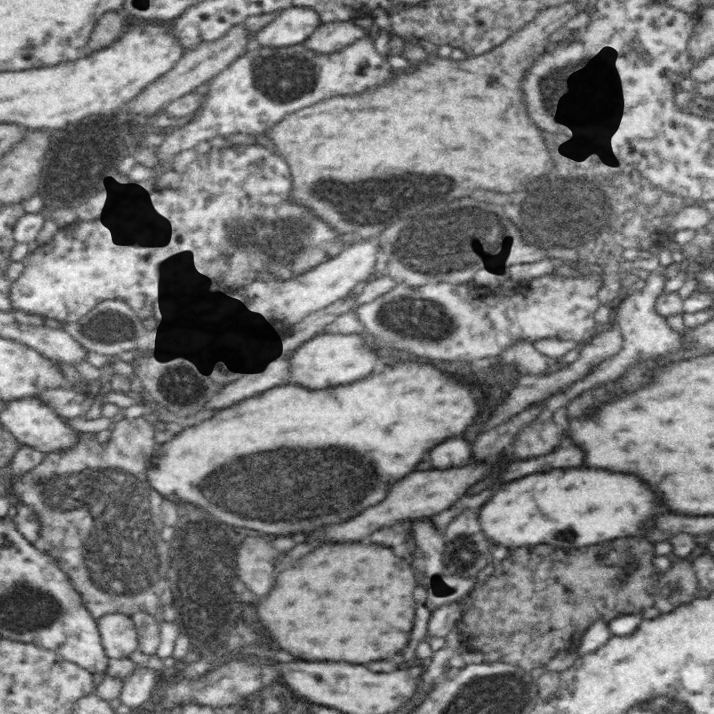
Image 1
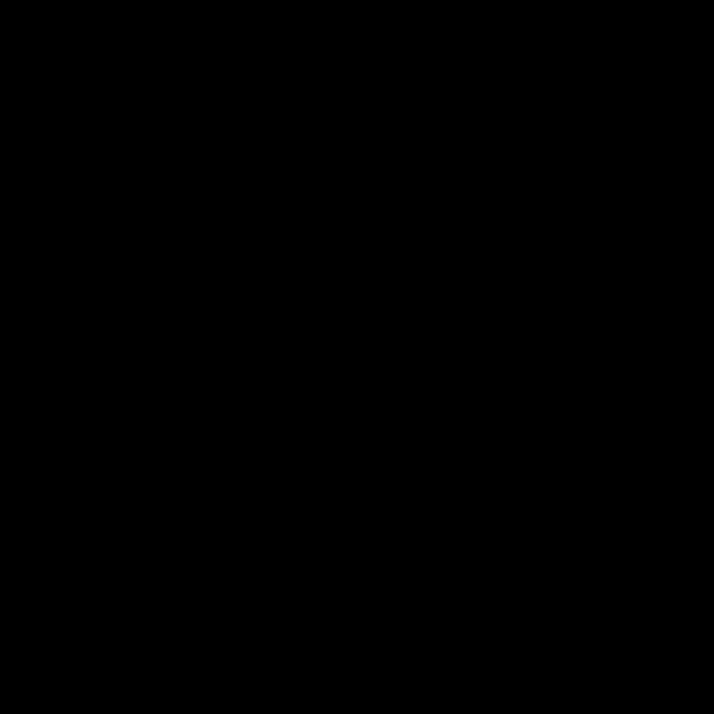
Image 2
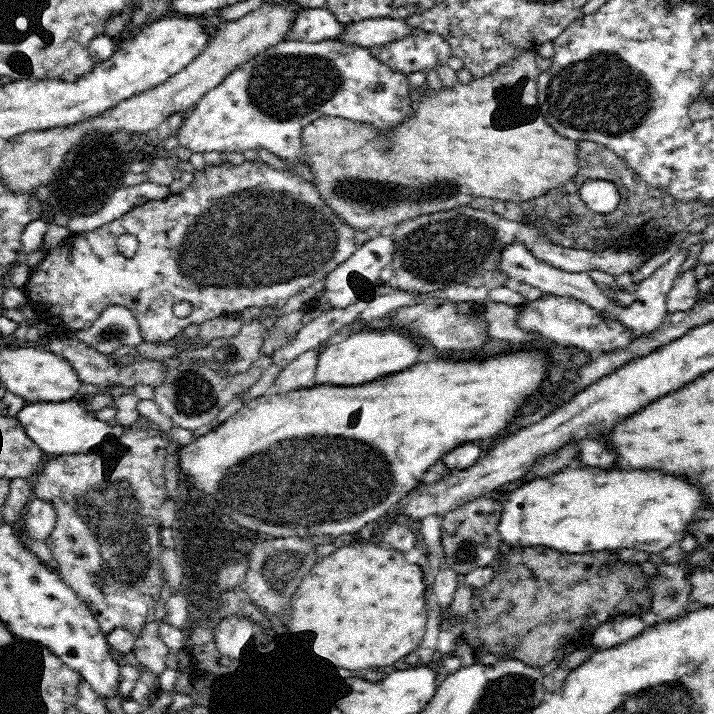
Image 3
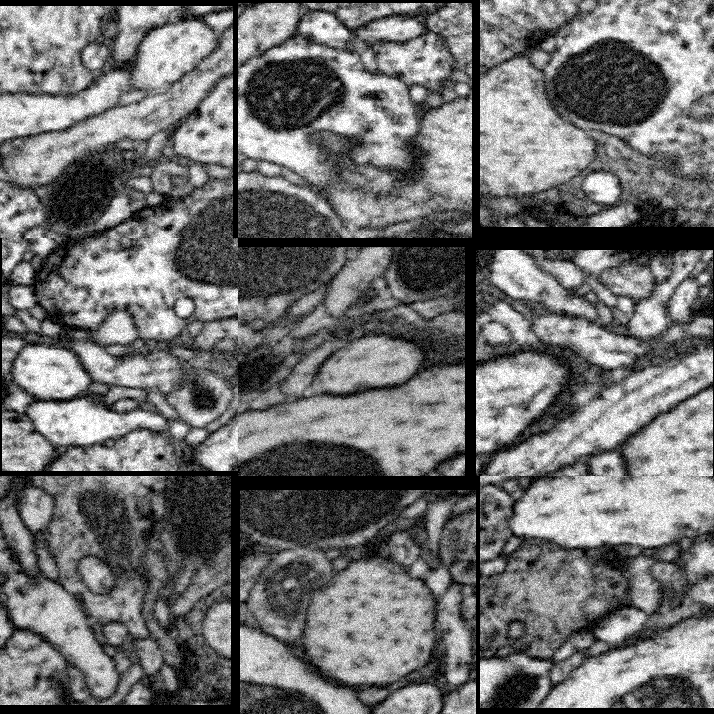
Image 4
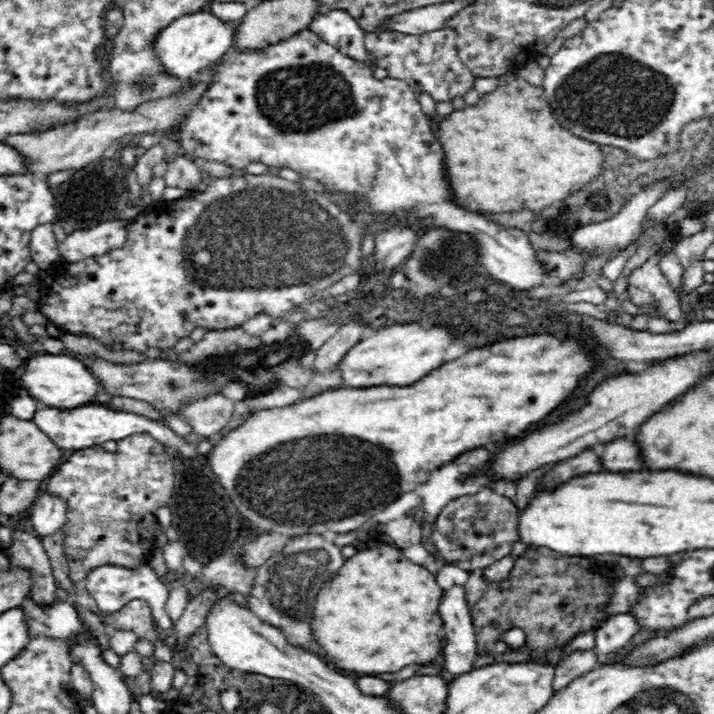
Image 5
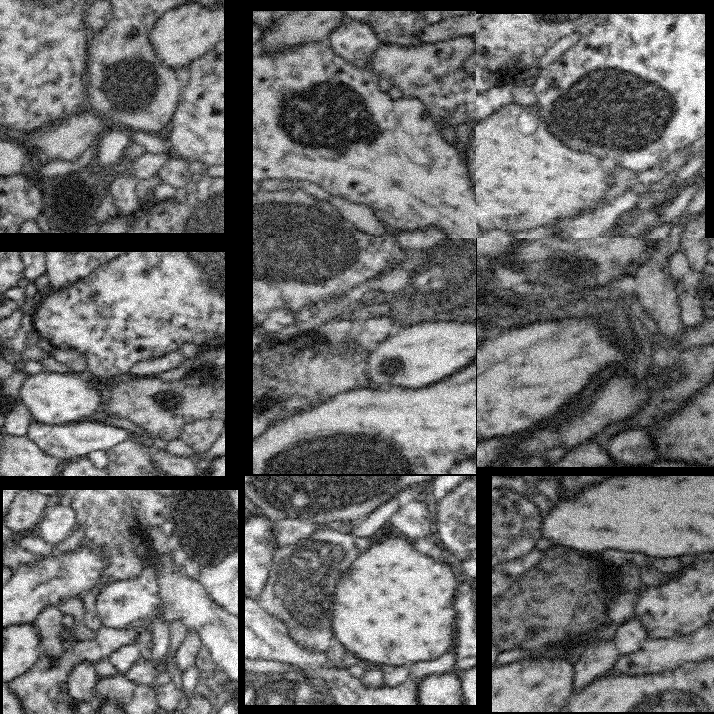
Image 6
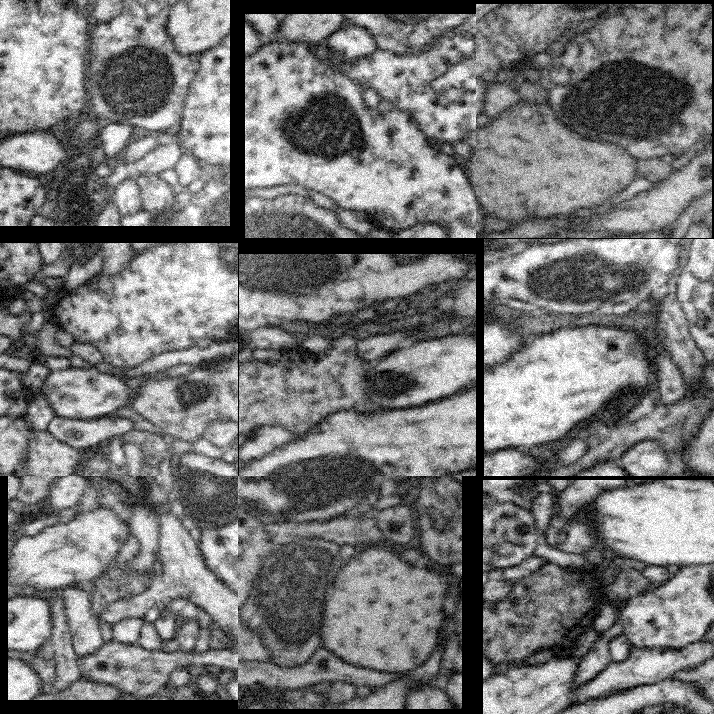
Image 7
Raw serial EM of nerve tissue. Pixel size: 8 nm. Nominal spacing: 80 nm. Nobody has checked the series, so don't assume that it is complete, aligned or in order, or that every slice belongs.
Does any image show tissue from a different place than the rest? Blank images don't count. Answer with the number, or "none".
none

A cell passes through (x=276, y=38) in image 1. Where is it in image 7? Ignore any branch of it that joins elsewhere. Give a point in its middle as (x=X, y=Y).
(x=352, y=43)

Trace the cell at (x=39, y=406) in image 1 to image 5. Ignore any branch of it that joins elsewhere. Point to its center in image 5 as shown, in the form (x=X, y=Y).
(x=75, y=430)

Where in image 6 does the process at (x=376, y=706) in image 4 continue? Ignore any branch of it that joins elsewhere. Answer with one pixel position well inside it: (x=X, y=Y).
(x=441, y=696)

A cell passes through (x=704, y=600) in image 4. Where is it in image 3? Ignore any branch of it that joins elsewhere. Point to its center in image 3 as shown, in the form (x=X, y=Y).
(x=705, y=588)

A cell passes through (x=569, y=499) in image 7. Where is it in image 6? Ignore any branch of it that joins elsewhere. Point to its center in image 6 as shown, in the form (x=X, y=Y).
(x=585, y=458)

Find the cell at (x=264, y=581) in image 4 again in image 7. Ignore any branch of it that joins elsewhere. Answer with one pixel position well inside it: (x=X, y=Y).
(x=285, y=607)

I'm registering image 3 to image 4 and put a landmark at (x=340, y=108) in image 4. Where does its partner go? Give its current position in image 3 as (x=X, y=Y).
(x=345, y=105)

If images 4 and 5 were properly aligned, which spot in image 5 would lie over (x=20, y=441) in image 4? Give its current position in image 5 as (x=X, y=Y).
(x=19, y=446)

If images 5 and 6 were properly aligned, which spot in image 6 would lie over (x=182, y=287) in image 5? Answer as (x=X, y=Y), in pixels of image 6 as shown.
(x=168, y=300)

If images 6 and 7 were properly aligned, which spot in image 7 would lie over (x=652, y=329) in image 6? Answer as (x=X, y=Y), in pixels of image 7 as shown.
(x=658, y=340)

